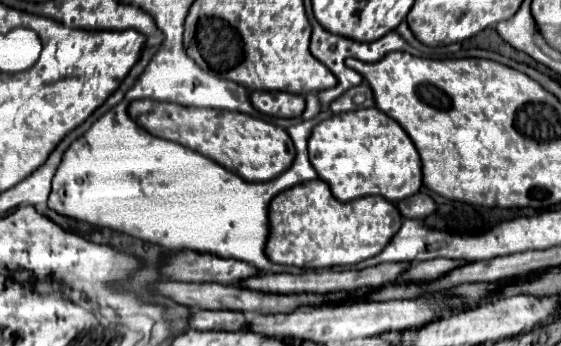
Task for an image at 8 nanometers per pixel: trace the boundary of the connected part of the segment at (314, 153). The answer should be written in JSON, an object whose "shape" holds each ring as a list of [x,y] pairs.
{"shape":[[[378,108],[342,112],[316,124],[308,140],[308,154],[320,180],[324,180],[330,186],[332,194],[340,202],[350,202],[356,198],[378,194],[396,204],[404,200],[406,196],[414,196],[422,188],[422,162],[418,158],[418,150],[414,142],[410,140],[406,130],[396,120],[392,120]]]}

